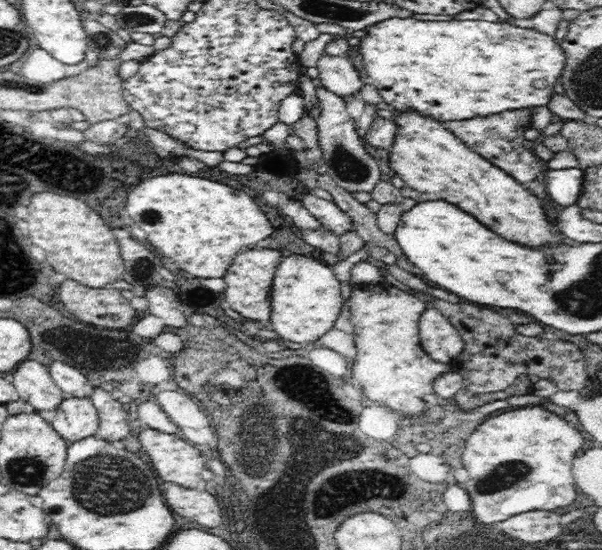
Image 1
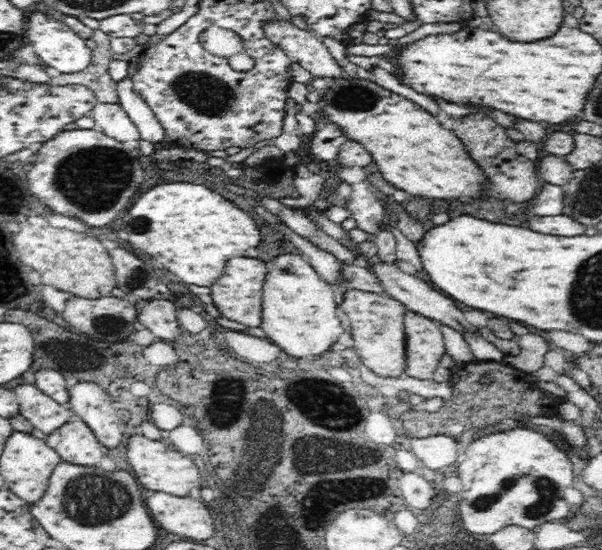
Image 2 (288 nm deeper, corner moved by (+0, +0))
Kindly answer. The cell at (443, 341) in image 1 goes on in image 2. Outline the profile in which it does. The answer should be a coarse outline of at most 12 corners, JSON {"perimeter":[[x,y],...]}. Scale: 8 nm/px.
{"perimeter":[[406,312],[406,370],[432,380],[446,354],[440,324]]}

